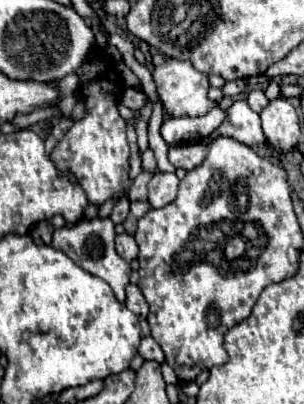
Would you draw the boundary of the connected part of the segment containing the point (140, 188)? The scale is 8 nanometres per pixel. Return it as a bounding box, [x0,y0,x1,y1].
[130,170,154,200]

